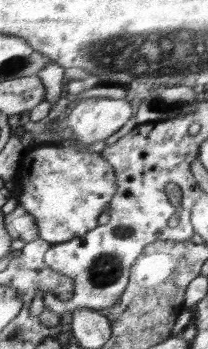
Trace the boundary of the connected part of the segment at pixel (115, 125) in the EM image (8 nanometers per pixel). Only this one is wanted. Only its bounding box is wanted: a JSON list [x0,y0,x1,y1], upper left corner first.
[64,93,131,147]

